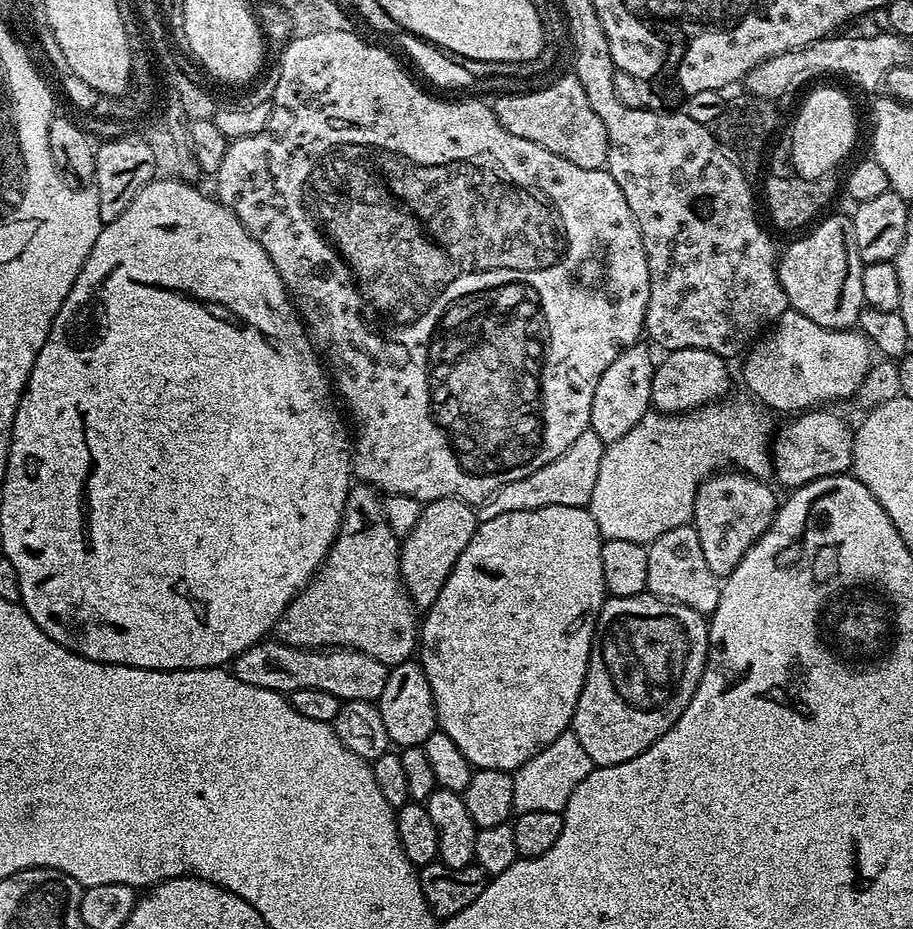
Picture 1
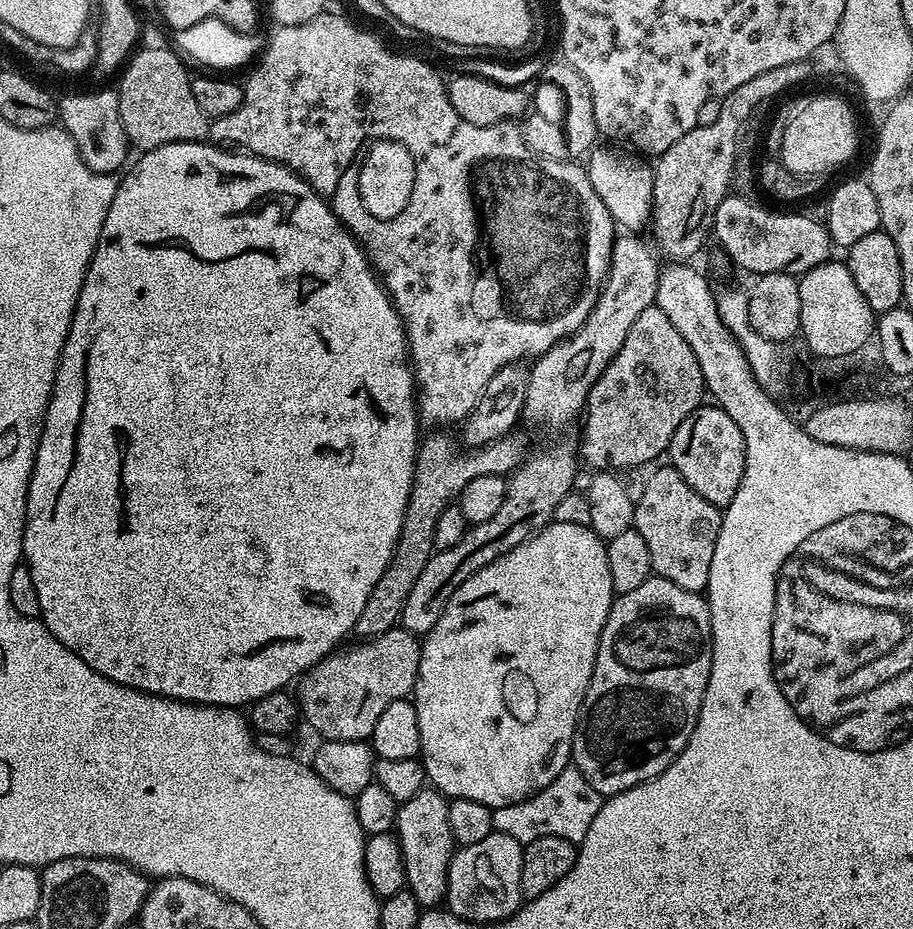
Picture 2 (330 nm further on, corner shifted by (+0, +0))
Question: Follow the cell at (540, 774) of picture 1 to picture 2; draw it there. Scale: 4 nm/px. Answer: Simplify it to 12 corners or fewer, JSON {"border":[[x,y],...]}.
{"border":[[575,766],[530,798],[492,809],[495,831],[523,845],[578,846],[600,792]]}

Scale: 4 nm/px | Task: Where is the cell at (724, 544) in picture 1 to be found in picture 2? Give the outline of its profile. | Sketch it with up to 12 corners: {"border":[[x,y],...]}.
{"border":[[718,406],[674,430],[666,456],[706,502],[738,494],[746,442]]}

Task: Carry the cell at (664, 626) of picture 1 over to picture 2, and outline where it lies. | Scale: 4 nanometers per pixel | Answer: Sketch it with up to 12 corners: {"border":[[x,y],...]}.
{"border":[[653,575],[598,654],[626,684],[572,736],[607,798],[686,746],[712,665],[701,593]]}

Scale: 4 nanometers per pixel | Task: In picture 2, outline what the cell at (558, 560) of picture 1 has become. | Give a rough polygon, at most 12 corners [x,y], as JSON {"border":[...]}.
{"border":[[553,522],[466,578],[423,637],[427,783],[550,786],[614,593]]}

